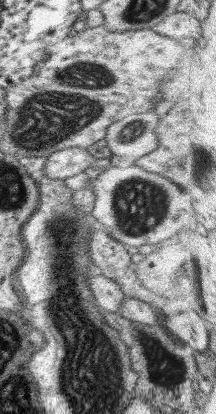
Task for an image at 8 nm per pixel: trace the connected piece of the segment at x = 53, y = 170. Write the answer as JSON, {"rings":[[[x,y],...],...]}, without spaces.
{"rings":[[[69,147],[49,154],[45,160],[45,177],[54,178],[59,181],[76,174],[83,173],[85,168],[89,167],[95,158],[91,153],[79,147]]]}

